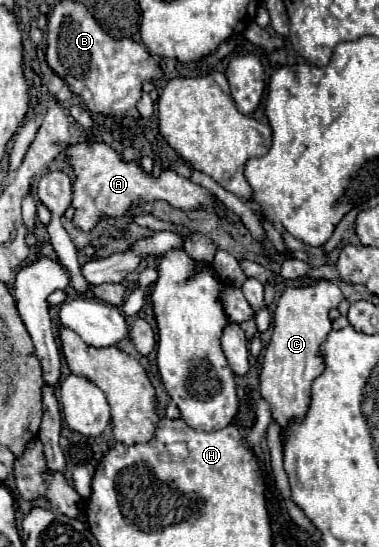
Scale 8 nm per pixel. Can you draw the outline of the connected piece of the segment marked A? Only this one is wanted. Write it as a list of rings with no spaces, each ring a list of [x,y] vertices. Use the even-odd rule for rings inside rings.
[[[105,142],[99,144],[75,144],[67,148],[67,154],[73,164],[75,182],[73,182],[73,206],[75,216],[73,222],[81,230],[93,230],[101,216],[123,216],[131,206],[137,202],[151,202],[151,200],[165,200],[171,206],[189,212],[203,206],[215,206],[217,198],[207,188],[193,184],[189,178],[181,178],[171,170],[161,172],[159,180],[151,174],[145,174],[141,166],[135,162],[123,162],[121,156]]]

